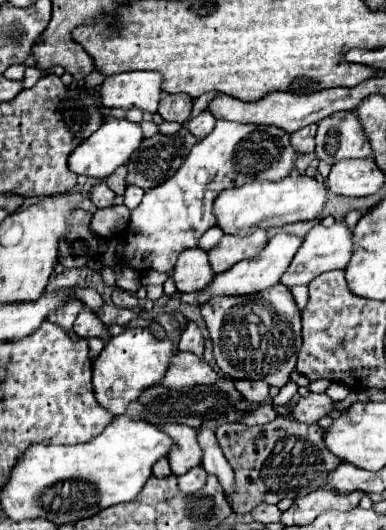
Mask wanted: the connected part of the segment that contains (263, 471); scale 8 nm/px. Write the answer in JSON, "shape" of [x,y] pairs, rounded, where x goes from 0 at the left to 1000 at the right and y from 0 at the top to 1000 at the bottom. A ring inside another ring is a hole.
{"shape":[[[741,785],[653,808],[617,796],[585,796],[565,804],[560,826],[606,887],[606,925],[591,936],[591,947],[611,970],[653,966],[674,947],[720,951],[731,940],[767,943],[782,932],[813,928],[845,913],[850,891],[881,875],[845,845],[839,811],[824,800],[782,800]]]}

